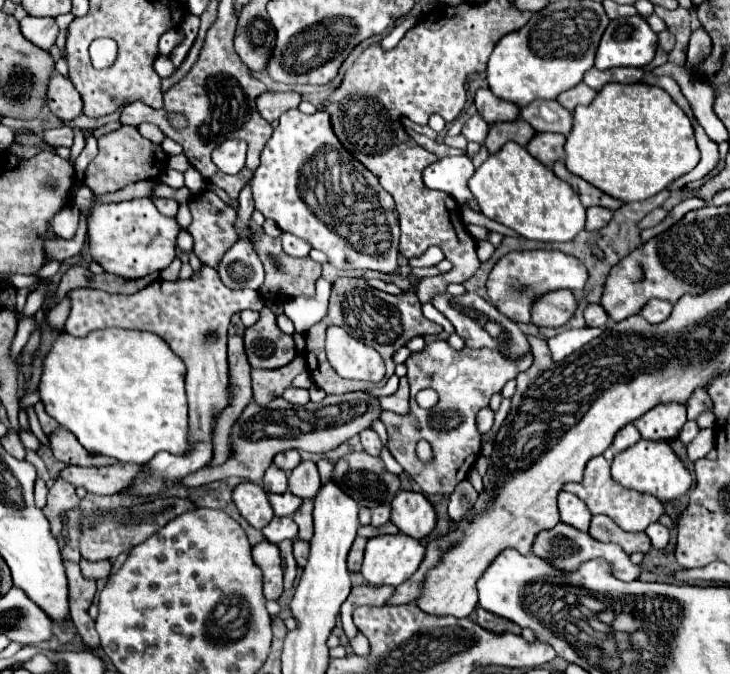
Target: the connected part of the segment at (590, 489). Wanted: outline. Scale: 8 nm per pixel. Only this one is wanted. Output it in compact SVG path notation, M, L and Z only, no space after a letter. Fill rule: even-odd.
M597 455L587 463L581 483L565 483L563 489L583 499L593 515L603 513L611 517L623 531L645 531L649 523L655 523L665 513L663 504L659 503L655 497L649 497L645 493L629 493L627 489L621 489L621 485L617 485L609 477L609 461L605 461L603 455Z

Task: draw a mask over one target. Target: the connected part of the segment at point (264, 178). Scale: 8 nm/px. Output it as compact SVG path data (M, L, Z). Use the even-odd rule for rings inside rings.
M291 109L285 111L279 117L279 125L273 131L273 137L267 141L263 153L261 153L261 165L257 169L257 173L251 179L251 187L253 187L253 201L255 201L255 209L259 209L265 217L273 219L283 231L293 233L295 237L301 237L305 241L309 241L309 245L313 249L319 249L327 255L329 265L337 267L337 269L373 269L373 271L383 271L383 273L393 273L397 269L397 243L399 243L399 225L397 225L397 213L395 213L395 201L393 197L381 189L379 179L367 171L357 159L353 159L353 155L341 145L341 141L337 139L333 125L331 125L331 117L327 111L317 111L313 115L305 115L299 109ZM323 147L331 147L335 151L339 151L343 155L345 161L349 161L359 173L365 175L367 183L377 191L381 207L385 209L387 215L387 225L391 229L391 247L385 253L375 253L375 255L367 255L363 251L357 251L353 245L349 245L343 237L339 237L335 231L331 231L321 219L317 219L313 215L313 211L309 209L309 205L305 203L305 199L301 197L299 191L299 175L301 169L305 169L309 163L317 161L317 153L321 153Z

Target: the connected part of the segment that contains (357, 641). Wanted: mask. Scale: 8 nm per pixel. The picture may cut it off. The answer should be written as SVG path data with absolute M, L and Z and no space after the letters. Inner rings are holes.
M361 633L351 641L351 647L353 647L355 655L359 655L359 657L367 657L367 655L369 655L369 641L367 641L367 637L361 635Z

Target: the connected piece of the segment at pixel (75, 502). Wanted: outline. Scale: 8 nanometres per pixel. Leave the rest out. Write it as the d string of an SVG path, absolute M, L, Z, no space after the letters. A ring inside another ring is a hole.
M55 481L55 485L49 489L47 505L43 507L43 515L51 523L51 535L57 537L63 529L63 515L69 509L79 509L79 497L75 495L73 485L65 485L65 481Z

